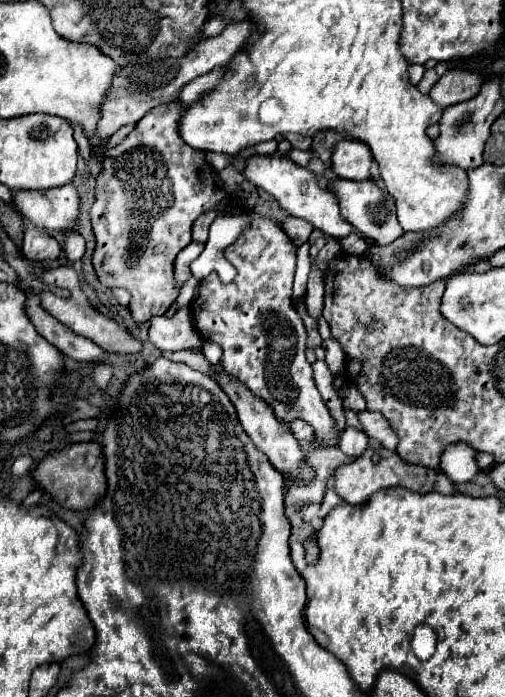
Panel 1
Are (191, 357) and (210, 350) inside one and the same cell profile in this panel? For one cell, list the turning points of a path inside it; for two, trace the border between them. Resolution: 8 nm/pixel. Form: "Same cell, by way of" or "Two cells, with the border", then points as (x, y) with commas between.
Two cells, with the border (201, 351), (202, 354), (206, 357), (206, 360), (208, 360), (208, 362), (210, 362), (211, 365), (218, 366)

